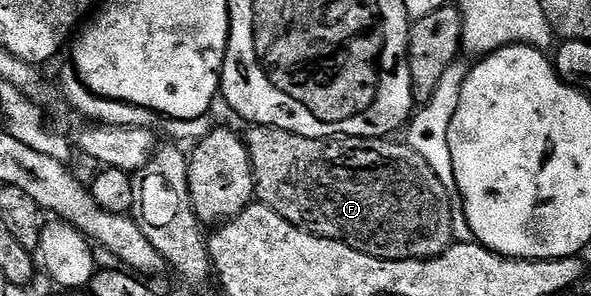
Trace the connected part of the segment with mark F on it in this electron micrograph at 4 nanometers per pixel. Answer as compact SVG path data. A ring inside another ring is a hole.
M262 126L246 130L245 143L255 171L258 203L281 214L293 226L386 260L428 260L442 254L456 239L455 216L451 213L453 196L446 192L429 163L406 142L394 144L391 138L370 140L364 136L314 140L289 130Z

